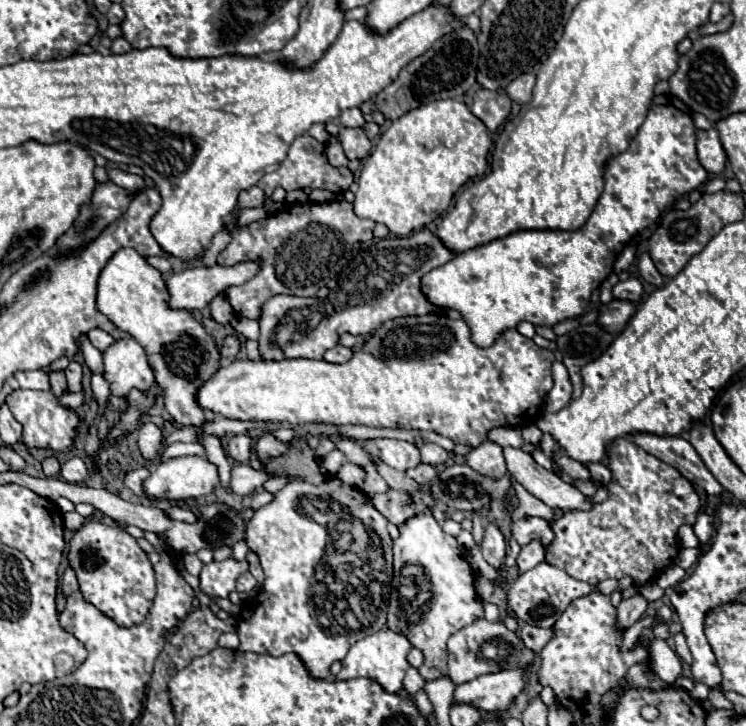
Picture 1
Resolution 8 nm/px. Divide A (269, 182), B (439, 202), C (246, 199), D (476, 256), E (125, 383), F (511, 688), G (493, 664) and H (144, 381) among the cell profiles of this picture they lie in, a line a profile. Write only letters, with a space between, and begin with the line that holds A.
A
B
C
D
E H
F
G

